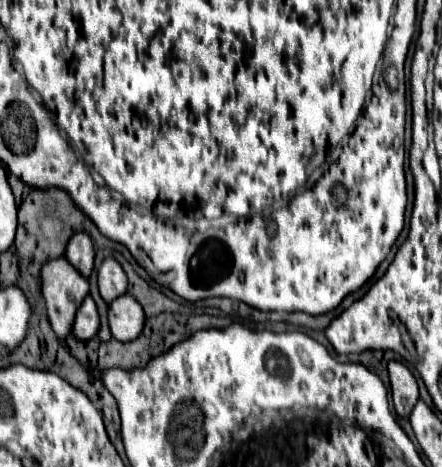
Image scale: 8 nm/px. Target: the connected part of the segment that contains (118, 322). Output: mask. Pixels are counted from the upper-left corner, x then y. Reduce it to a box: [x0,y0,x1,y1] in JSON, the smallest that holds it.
[109,294,145,342]

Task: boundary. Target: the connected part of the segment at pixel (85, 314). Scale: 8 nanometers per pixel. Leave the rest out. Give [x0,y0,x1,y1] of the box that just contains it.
[71,296,99,340]

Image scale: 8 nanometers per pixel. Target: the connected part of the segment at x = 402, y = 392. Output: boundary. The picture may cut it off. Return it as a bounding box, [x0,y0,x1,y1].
[389,362,419,418]

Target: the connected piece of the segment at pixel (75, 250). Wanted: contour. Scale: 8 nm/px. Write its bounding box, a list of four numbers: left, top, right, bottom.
[65,232,95,276]

